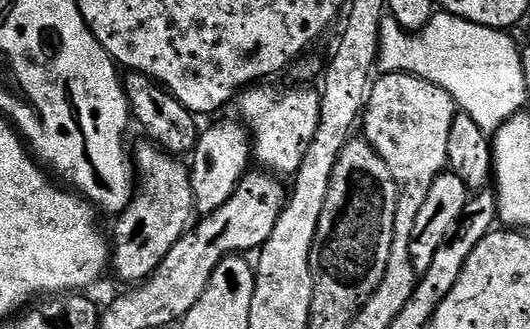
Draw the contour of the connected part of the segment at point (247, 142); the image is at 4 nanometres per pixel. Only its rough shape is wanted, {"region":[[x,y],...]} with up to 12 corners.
{"region":[[240,122],[198,134],[188,164],[193,210],[215,213],[250,170]]}

